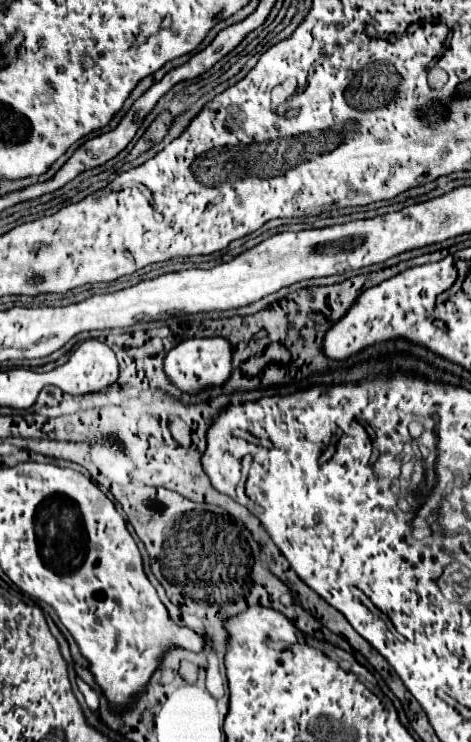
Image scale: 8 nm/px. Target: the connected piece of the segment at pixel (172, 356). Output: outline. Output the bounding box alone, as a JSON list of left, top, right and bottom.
[164,338,232,394]

